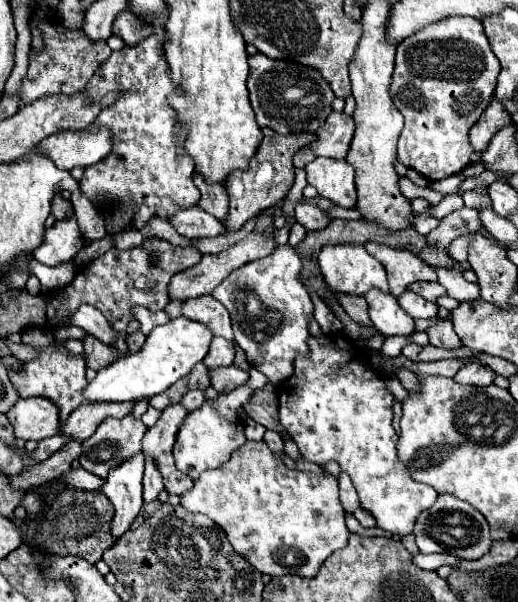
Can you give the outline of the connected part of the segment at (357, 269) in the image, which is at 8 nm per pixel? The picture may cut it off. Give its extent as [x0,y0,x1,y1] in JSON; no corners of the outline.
[318,244,388,296]

